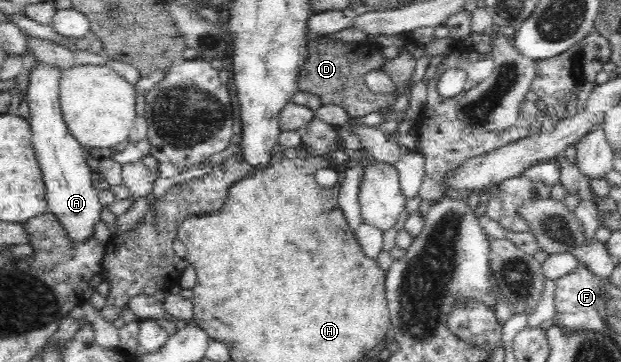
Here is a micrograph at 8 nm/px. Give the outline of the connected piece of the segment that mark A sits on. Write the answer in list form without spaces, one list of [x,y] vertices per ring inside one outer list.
[[[39,61],[31,70],[25,98],[30,108],[32,147],[46,184],[48,212],[55,215],[68,242],[83,244],[93,236],[95,224],[100,221],[100,212],[104,206],[99,203],[97,189],[91,181],[92,170],[86,163],[85,147],[79,144],[65,124],[59,101],[61,77],[62,69],[58,66]]]

